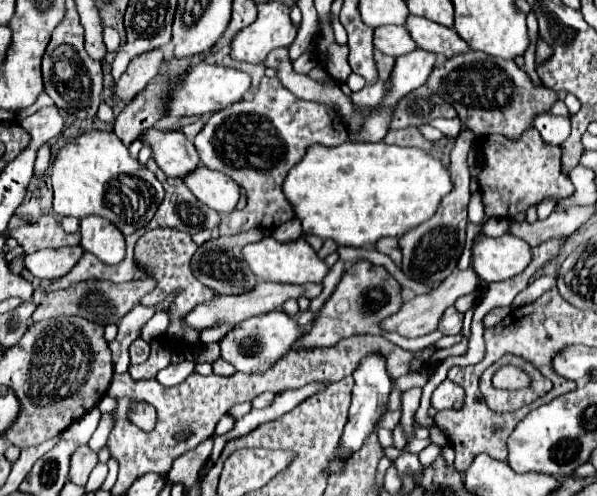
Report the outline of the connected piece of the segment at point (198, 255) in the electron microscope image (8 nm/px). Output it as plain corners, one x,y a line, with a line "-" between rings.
249,230
249,232
241,232
241,234
235,234
235,236
219,236
219,238
213,238
209,242
205,242
203,246
197,248
197,252
193,254
193,260
191,260
191,270
195,274
195,278
217,290
219,294
245,294
249,290
255,288
257,280
253,276
253,272
249,270
249,266
245,266
245,260
241,258
241,248
249,242
257,242
263,238
263,230

